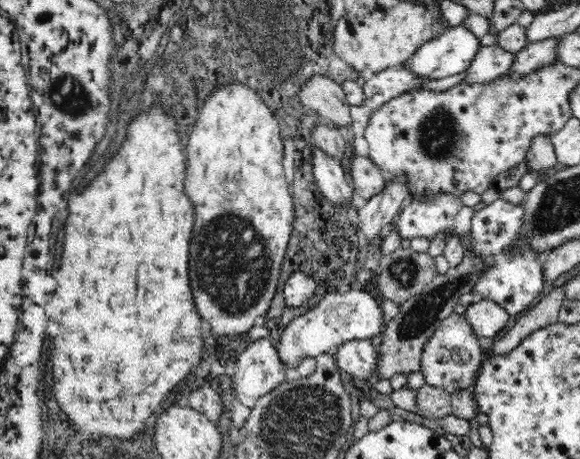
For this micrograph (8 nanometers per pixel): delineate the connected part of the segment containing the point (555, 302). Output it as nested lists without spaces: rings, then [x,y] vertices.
[[[564,289],[550,291],[532,311],[528,311],[522,319],[518,319],[508,333],[502,333],[502,339],[496,339],[492,351],[494,355],[506,355],[516,349],[524,337],[532,335],[538,329],[544,329],[552,323],[560,321],[560,309],[564,301]]]

